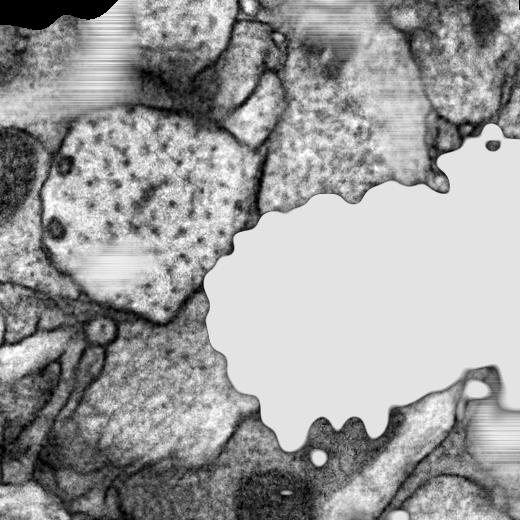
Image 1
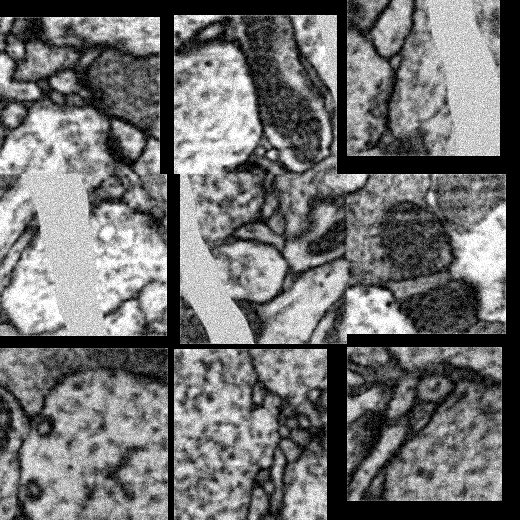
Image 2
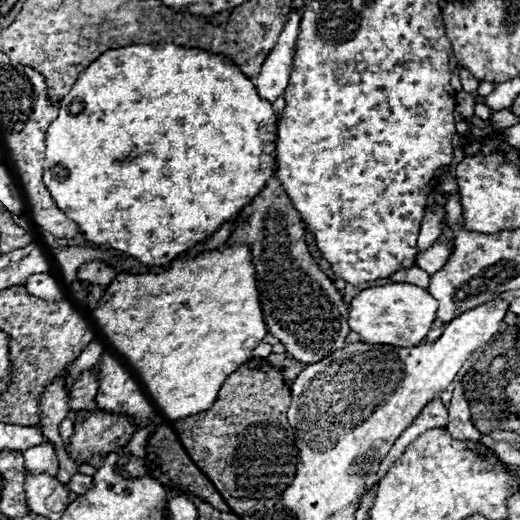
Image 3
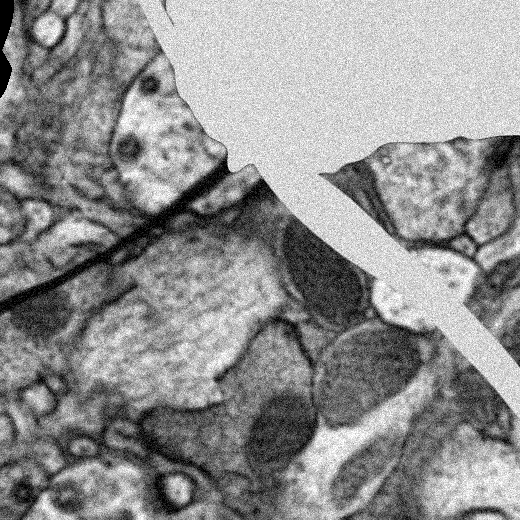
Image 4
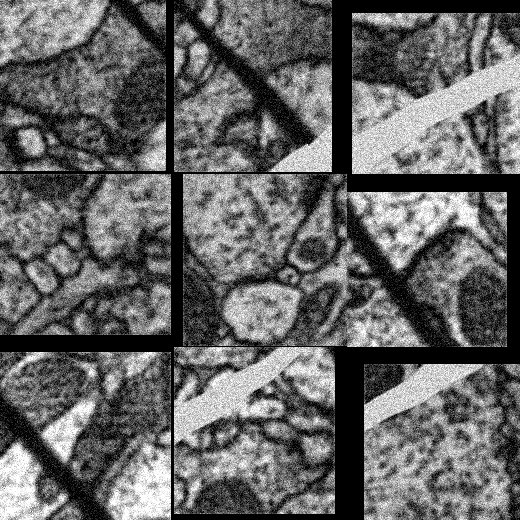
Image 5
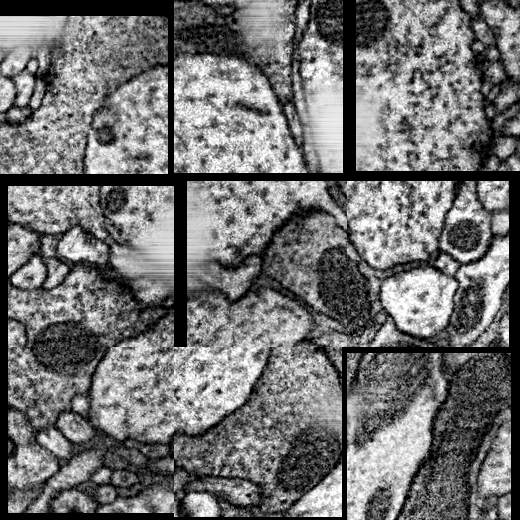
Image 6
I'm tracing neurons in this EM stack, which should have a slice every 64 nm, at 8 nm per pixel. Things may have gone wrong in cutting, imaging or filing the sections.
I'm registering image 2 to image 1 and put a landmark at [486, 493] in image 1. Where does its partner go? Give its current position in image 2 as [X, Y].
[154, 225]

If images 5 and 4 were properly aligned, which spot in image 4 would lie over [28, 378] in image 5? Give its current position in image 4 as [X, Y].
[362, 346]

